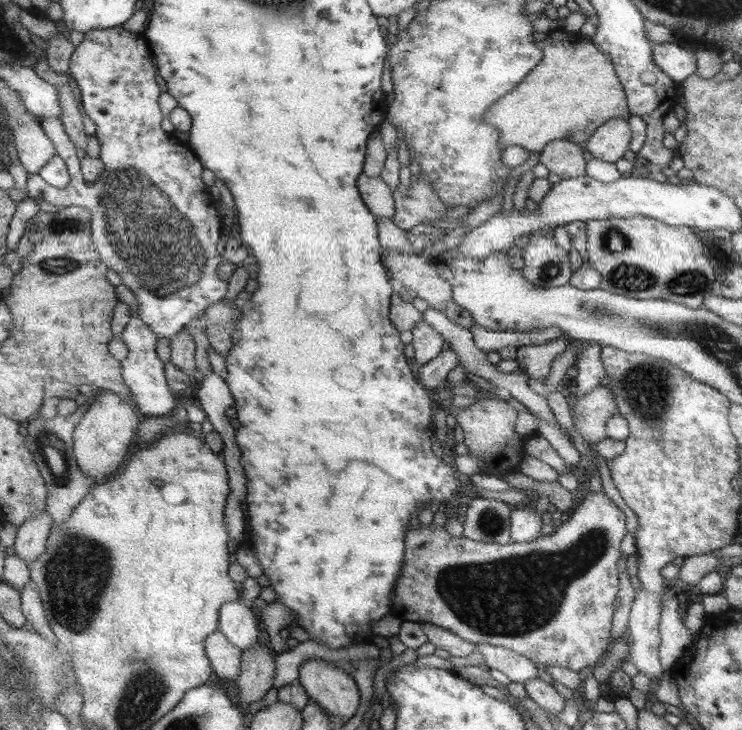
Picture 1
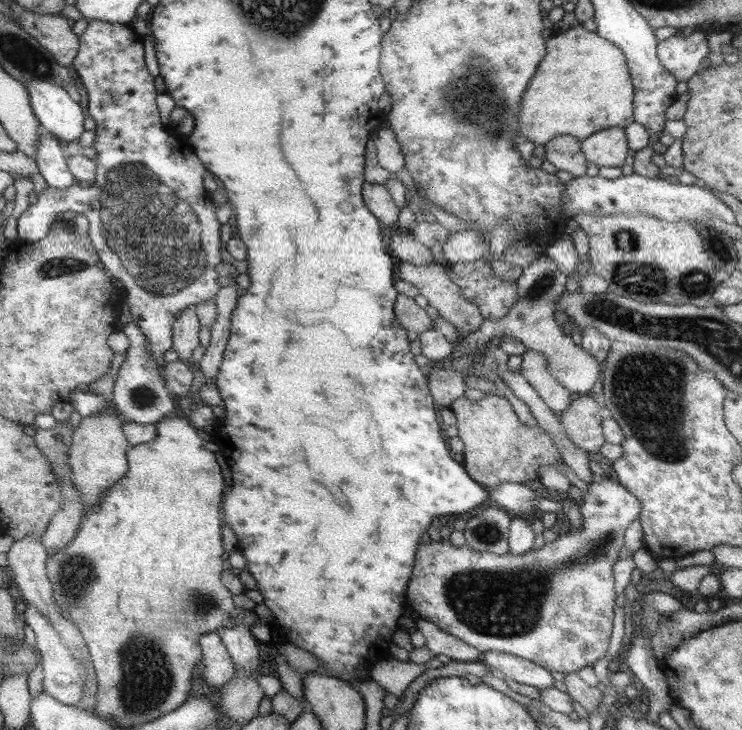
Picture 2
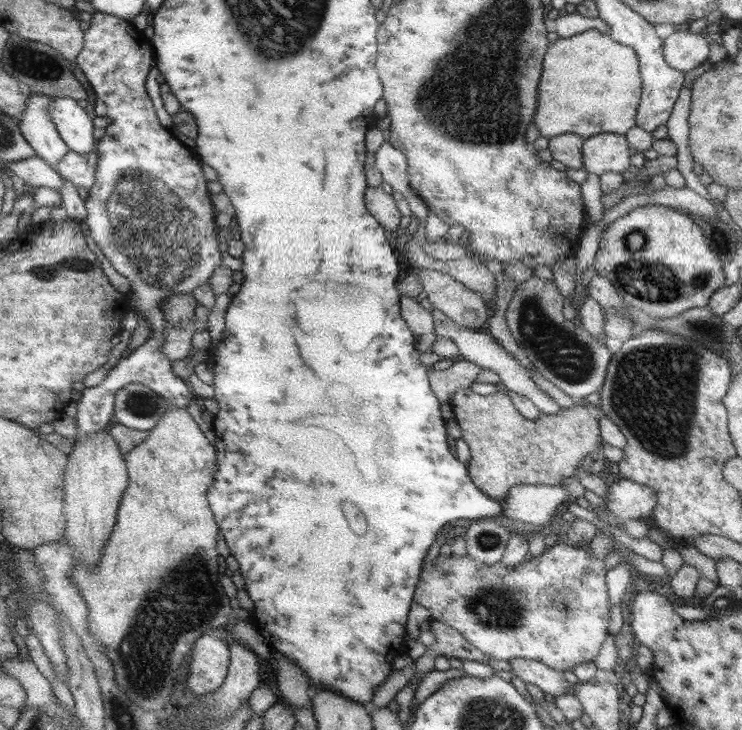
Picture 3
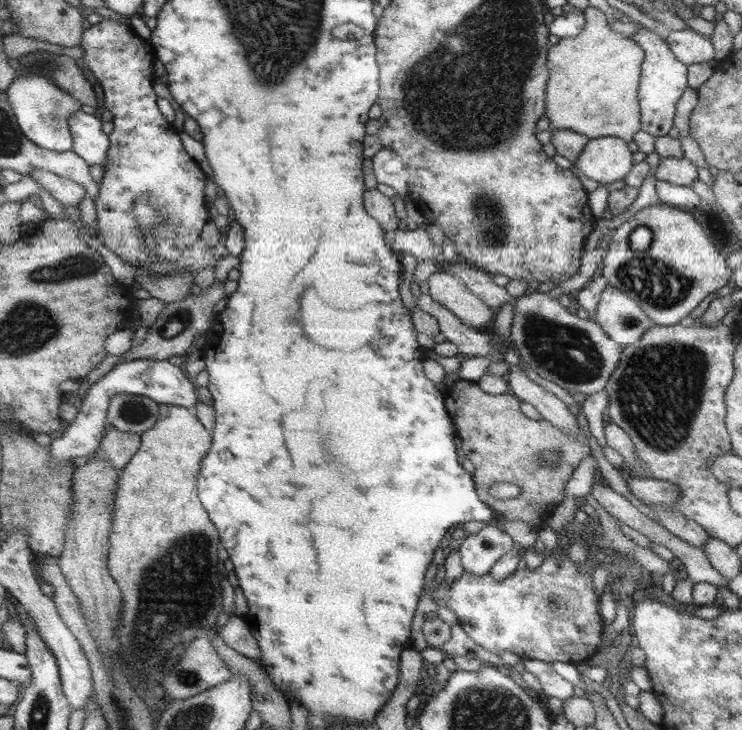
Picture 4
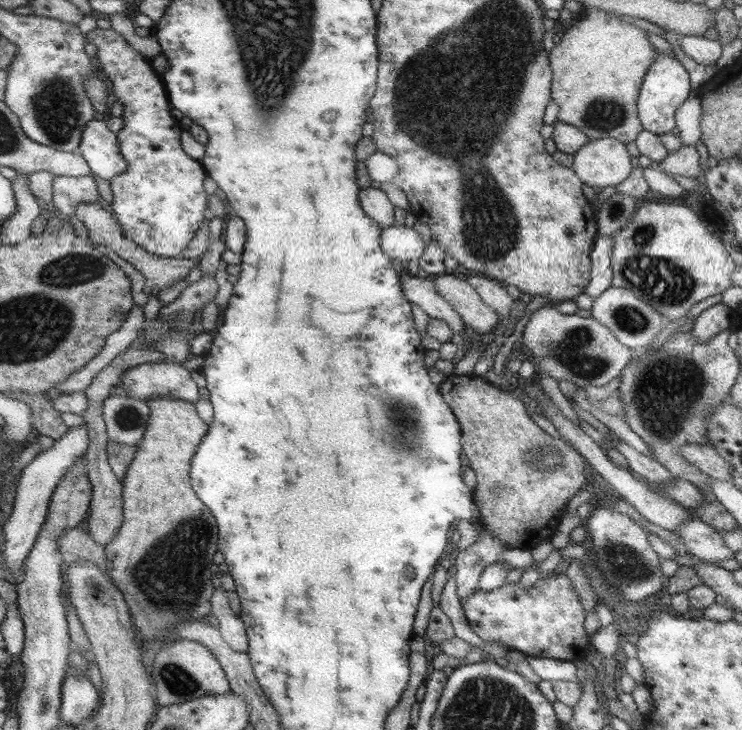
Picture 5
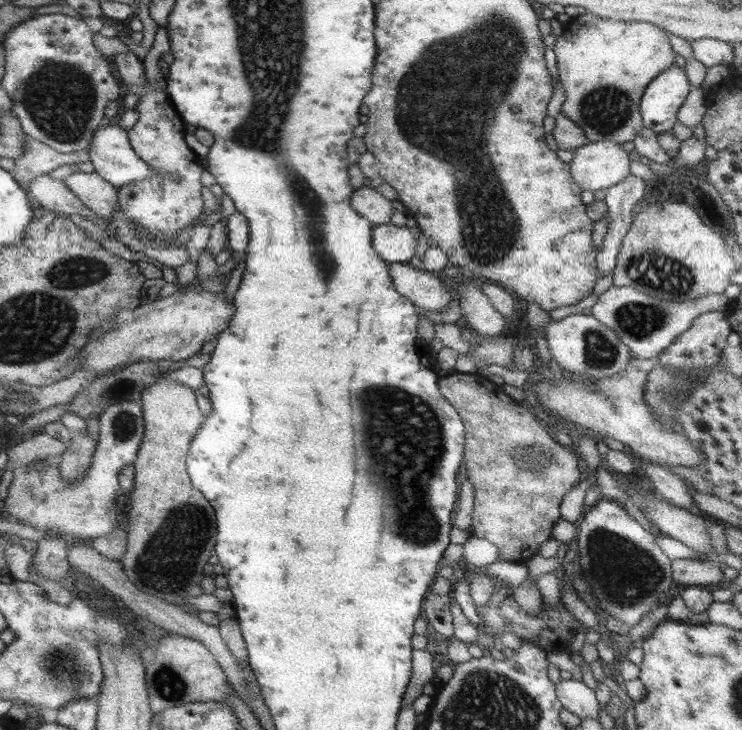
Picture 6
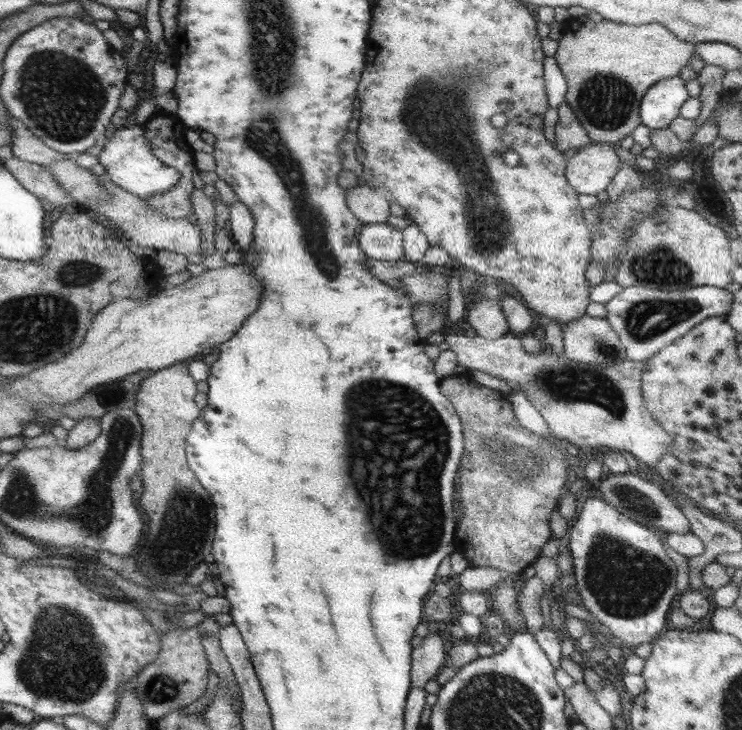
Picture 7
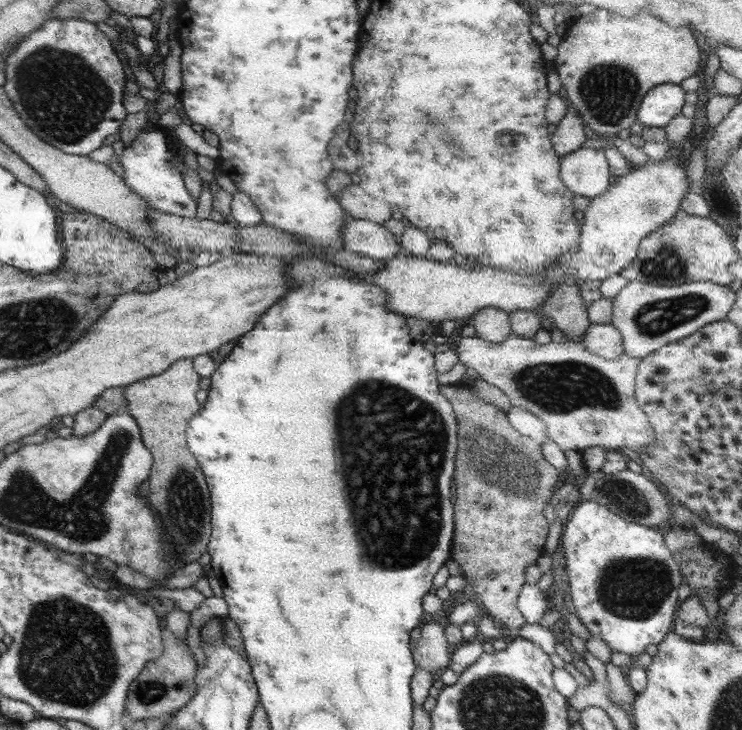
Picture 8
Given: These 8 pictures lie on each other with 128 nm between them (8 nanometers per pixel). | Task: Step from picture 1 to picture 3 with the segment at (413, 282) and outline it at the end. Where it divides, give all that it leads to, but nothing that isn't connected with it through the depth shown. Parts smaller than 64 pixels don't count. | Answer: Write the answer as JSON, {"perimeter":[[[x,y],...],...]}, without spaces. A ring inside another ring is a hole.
{"perimeter":[[[414,269],[422,290],[428,295],[430,305],[444,313],[455,324],[478,331],[490,319],[489,306],[482,296],[466,288],[449,273],[430,269]]]}

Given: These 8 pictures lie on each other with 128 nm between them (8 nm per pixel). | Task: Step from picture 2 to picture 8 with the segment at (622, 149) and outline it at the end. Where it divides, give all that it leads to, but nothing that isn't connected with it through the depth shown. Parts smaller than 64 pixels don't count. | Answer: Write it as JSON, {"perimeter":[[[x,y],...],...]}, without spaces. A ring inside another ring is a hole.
{"perimeter":[[[583,147],[562,157],[561,179],[578,196],[594,197],[604,195],[610,186],[611,166],[603,149]]]}

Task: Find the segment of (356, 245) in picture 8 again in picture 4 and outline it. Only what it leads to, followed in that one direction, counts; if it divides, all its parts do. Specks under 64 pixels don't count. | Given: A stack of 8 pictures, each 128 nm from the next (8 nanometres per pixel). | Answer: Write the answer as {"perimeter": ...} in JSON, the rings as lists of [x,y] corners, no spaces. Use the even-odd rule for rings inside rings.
{"perimeter":[[[416,228],[414,230],[406,231],[397,229],[390,233],[392,245],[399,255],[411,254],[416,256],[419,261],[433,258],[435,252],[442,254],[442,248],[433,243],[429,232],[424,228]]]}

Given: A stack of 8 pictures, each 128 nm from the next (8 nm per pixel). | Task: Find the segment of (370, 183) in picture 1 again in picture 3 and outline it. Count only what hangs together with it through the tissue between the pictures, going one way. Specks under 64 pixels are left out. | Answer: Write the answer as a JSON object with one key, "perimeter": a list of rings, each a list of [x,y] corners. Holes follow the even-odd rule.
{"perimeter":[[[381,186],[370,187],[365,192],[365,205],[369,212],[385,225],[388,231],[392,232],[400,227],[401,211],[393,196],[385,192]]]}

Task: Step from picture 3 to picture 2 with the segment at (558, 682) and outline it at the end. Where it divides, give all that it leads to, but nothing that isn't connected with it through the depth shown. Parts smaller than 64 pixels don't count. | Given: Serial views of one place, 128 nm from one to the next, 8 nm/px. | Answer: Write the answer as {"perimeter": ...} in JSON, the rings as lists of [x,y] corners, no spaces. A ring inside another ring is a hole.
{"perimeter":[[[488,651],[482,654],[481,661],[491,670],[503,673],[518,684],[528,684],[538,689],[554,687],[554,679],[550,671],[525,658],[505,652]]]}

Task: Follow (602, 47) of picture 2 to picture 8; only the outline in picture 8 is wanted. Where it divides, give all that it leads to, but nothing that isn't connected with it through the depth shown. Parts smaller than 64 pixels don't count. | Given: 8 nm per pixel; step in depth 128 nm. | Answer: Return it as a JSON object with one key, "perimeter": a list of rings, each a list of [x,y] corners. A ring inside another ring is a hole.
{"perimeter":[[[602,8],[587,15],[580,15],[570,22],[558,50],[553,62],[562,80],[563,95],[573,104],[581,119],[585,121],[585,126],[598,135],[618,135],[622,130],[631,128],[637,121],[642,100],[650,90],[662,84],[681,85],[698,70],[702,60],[700,48],[688,27],[673,28],[649,12],[649,8],[638,16],[620,16],[617,12]]]}

